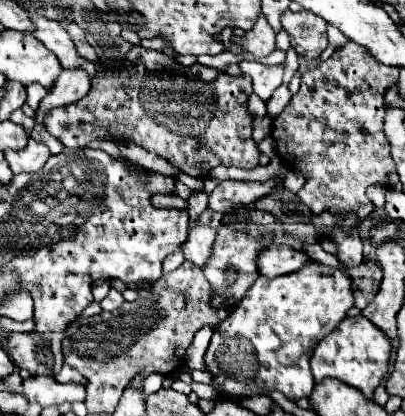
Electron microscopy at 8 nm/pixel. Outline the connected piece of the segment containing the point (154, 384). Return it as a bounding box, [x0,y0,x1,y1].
[144,373,164,395]

